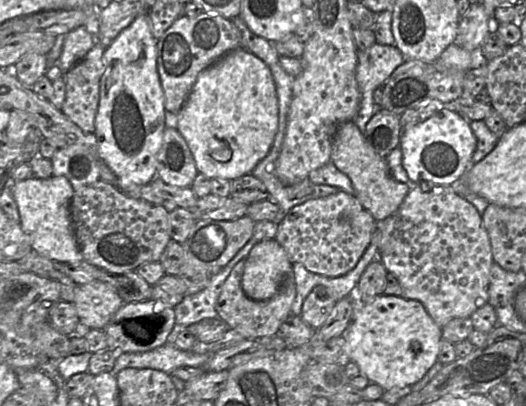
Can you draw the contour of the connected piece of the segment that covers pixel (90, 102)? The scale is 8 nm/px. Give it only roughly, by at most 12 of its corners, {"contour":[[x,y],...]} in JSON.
{"contour":[[96,43],[64,74],[60,111],[95,131],[105,49]]}

